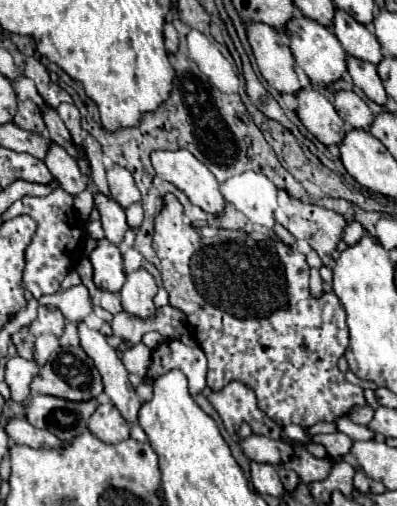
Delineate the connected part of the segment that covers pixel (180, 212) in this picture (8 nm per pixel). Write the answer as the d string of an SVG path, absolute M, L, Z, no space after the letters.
M164 194L162 198L162 210L160 214L154 218L154 250L162 262L162 286L168 290L170 294L170 306L182 310L186 314L188 320L188 328L190 332L196 334L196 340L200 344L200 348L204 350L206 358L208 358L208 386L212 390L220 390L224 388L230 380L242 380L246 384L250 384L250 388L254 388L256 396L258 396L258 406L266 412L266 416L270 416L276 424L280 426L288 426L288 424L300 424L302 428L308 428L310 424L316 424L320 420L326 422L334 422L340 416L346 416L354 406L364 406L364 390L360 386L350 384L344 374L338 370L338 358L346 352L348 348L348 324L346 324L346 310L340 304L336 294L322 294L320 298L314 298L310 294L310 266L306 262L306 256L300 254L296 248L286 246L282 240L254 240L250 234L246 234L244 230L222 230L222 228L212 228L212 226L202 226L196 228L192 224L186 222L186 214L184 214L184 206L180 204L180 200L174 194Z

